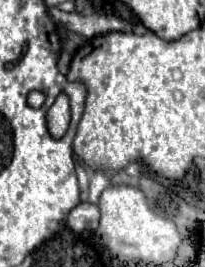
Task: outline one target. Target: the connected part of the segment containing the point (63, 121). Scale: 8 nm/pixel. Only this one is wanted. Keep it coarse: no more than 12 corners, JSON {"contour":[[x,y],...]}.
{"contour":[[61,93],[47,111],[49,133],[61,138],[70,122],[69,99]]}

